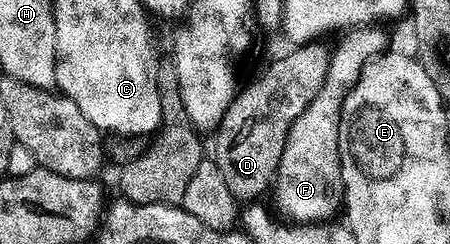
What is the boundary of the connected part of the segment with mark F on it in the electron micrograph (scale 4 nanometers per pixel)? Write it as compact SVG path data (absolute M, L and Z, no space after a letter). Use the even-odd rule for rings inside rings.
M376 24L350 28L336 46L332 46L329 66L319 93L295 118L281 151L277 176L271 186L271 198L282 218L293 223L325 223L338 216L343 205L345 188L341 182L339 163L339 123L345 96L357 84L368 61L386 52L385 33ZM289 217L289 218L287 218Z

